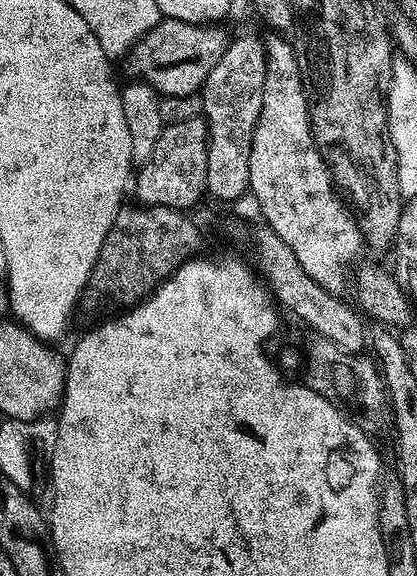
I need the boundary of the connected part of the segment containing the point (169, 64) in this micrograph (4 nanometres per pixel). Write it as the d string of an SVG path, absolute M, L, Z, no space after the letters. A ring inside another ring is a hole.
M162 18L157 25L135 43L129 54L130 68L163 97L176 96L184 98L194 95L204 85L212 68L218 64L229 46L227 36L221 25L188 24L176 19ZM196 62L196 66L186 65Z

